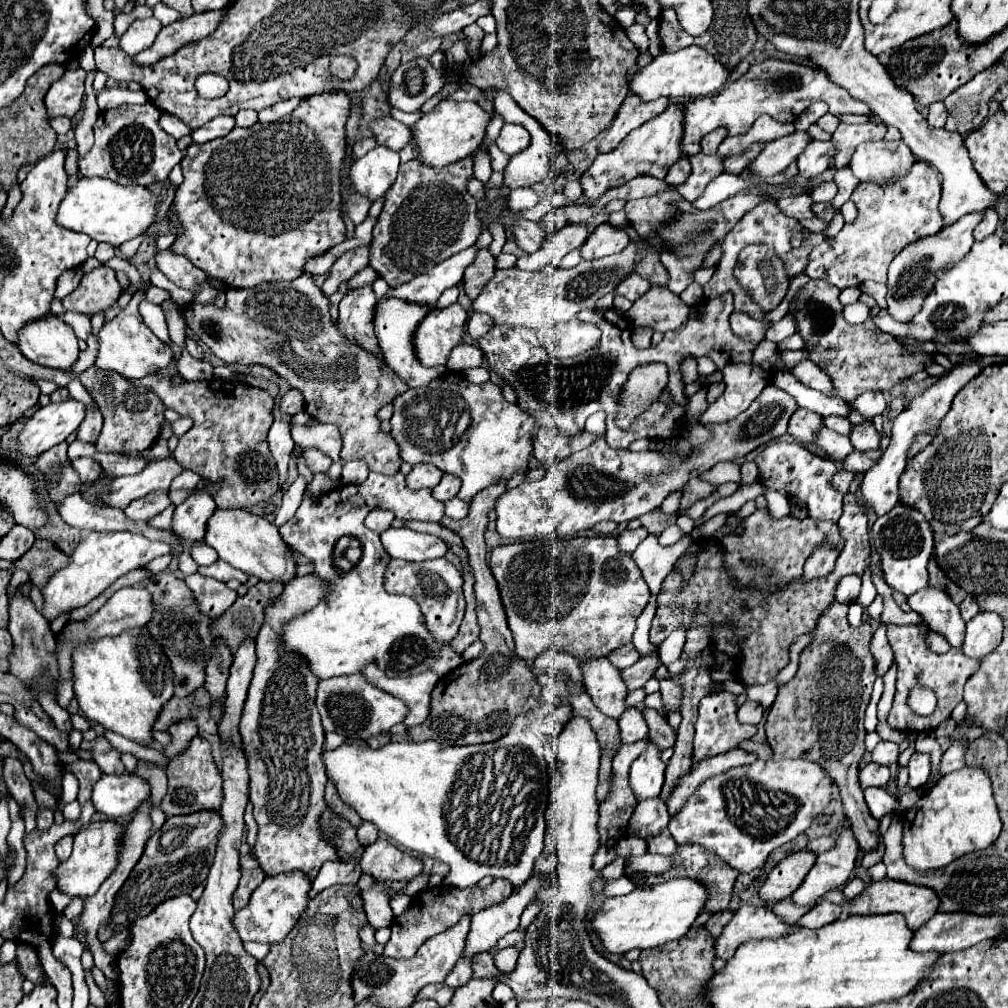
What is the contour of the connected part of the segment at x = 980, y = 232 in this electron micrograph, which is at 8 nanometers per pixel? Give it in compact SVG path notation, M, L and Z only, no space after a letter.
M987 208L987 210L985 210L985 218L981 220L981 224L979 224L979 226L975 228L975 232L973 232L973 238L975 238L977 242L981 242L983 238L987 238L989 234L993 234L993 232L997 230L997 224L999 224L997 212L991 210L991 208Z

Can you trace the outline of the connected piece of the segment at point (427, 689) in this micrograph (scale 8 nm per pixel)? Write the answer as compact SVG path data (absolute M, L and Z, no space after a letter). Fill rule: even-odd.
M375 662L367 664L363 668L363 678L367 678L373 686L379 686L381 690L387 690L389 694L395 694L397 698L401 698L407 708L409 714L403 720L405 726L417 726L419 722L423 722L429 714L429 700L431 700L431 692L439 682L440 678L433 670L427 670L423 674L411 676L411 678L387 678L383 676L383 672L375 666Z

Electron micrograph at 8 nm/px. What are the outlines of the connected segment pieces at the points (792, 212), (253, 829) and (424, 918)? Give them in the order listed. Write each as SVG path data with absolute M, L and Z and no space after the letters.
M803 194L803 196L789 196L789 198L781 198L777 200L779 204L779 210L791 218L797 218L797 220L803 220L803 218L811 218L813 212L811 212L811 204L813 200Z
M247 804L247 810L245 810L245 824L247 824L247 844L251 846L251 856L255 858L255 852L253 852L253 844L255 844L255 838L257 838L257 822L251 814L251 804Z
M497 878L491 886L487 888L453 888L453 886L435 886L419 892L413 896L413 902L407 912L401 916L395 916L391 922L391 938L383 950L385 956L391 958L411 958L419 950L419 946L429 940L431 936L455 926L461 916L471 916L477 914L479 910L485 910L487 906L495 906L499 902L505 902L505 898L511 894L511 884L507 880Z

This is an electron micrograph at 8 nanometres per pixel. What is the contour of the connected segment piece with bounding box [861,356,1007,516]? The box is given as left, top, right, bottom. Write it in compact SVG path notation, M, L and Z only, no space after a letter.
M975 356L977 364L967 364L967 366L957 366L953 370L949 370L945 376L941 376L933 386L929 386L927 390L923 390L921 394L917 394L915 398L911 398L911 402L905 406L905 410L893 420L893 430L891 430L891 444L889 448L881 454L879 462L867 470L863 482L861 482L861 494L863 494L863 502L875 510L877 516L883 516L887 512L891 512L891 506L895 506L895 502L899 502L899 494L897 494L897 484L899 484L899 476L905 470L907 464L907 454L915 442L915 438L923 432L933 432L937 428L937 424L945 418L945 414L949 412L949 406L955 398L955 394L971 380L975 378L975 374L979 374L983 370L983 366L987 364L999 364L1005 362L1007 358L1003 356Z

